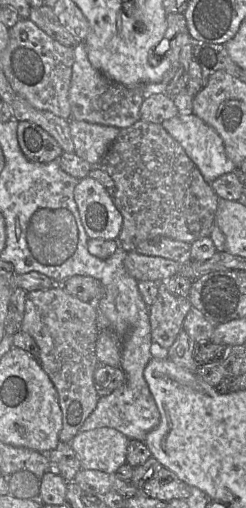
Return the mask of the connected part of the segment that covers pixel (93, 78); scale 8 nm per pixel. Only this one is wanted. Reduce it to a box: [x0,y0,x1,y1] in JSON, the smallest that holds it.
[68,42,152,129]

